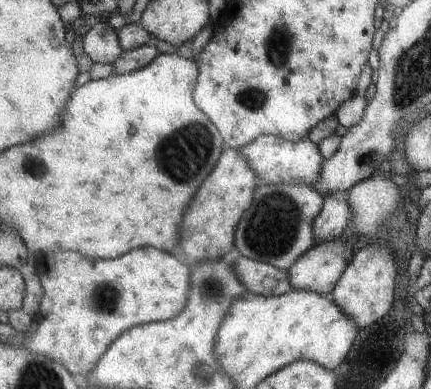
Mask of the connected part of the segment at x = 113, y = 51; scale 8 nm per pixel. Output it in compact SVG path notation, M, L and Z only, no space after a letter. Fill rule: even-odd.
M108 22L98 23L84 38L84 50L96 63L114 64L125 53L120 46L118 31Z

